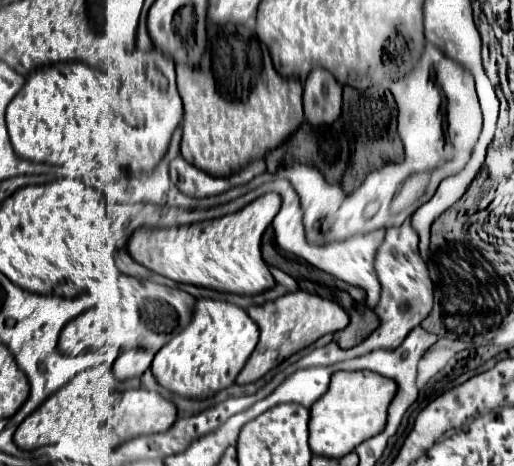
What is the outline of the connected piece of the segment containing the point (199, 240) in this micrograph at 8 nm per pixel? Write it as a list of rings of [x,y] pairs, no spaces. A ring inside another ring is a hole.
[[[267,192],[261,198],[247,204],[243,210],[221,216],[217,220],[195,222],[189,226],[171,226],[167,230],[159,230],[159,234],[155,234],[155,230],[151,230],[151,228],[139,228],[131,234],[131,238],[127,242],[127,250],[135,262],[143,264],[145,268],[149,268],[155,274],[175,280],[179,284],[195,284],[195,286],[213,288],[219,292],[255,296],[255,294],[265,292],[275,286],[275,280],[273,280],[267,264],[261,258],[261,236],[263,236],[265,228],[273,222],[275,214],[279,212],[279,206],[281,206],[281,196],[275,192]]]

